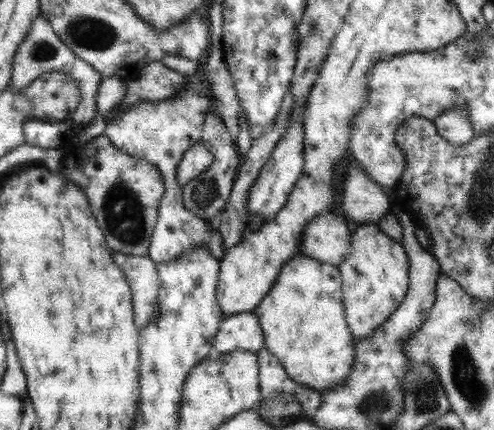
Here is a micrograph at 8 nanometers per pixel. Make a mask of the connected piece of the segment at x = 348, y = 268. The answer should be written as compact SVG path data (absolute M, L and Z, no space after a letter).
M361 223L352 233L352 246L348 255L337 267L342 280L342 303L348 329L353 337L368 337L396 311L406 297L410 278L409 260L404 247L401 242L384 234L377 223Z

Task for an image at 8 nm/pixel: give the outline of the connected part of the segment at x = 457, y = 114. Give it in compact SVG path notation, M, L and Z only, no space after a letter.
M450 107L432 121L438 134L454 145L464 145L473 137L474 127L466 107Z

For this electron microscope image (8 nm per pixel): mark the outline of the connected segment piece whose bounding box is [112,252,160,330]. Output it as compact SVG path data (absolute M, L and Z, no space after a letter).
M112 252L112 258L128 281L133 305L133 322L136 329L141 330L155 317L160 280L156 263L149 256L136 254Z

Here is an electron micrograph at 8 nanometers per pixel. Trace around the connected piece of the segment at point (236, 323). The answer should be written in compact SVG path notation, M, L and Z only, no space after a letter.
M252 313L224 317L212 341L214 353L227 354L234 350L260 353L265 348L264 335Z

